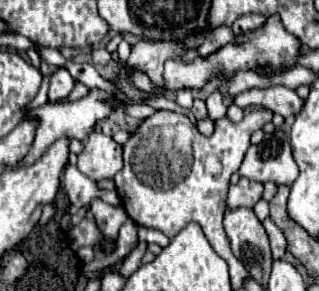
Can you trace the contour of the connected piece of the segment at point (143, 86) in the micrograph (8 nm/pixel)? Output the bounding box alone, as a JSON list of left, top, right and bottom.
[128,71,154,93]

